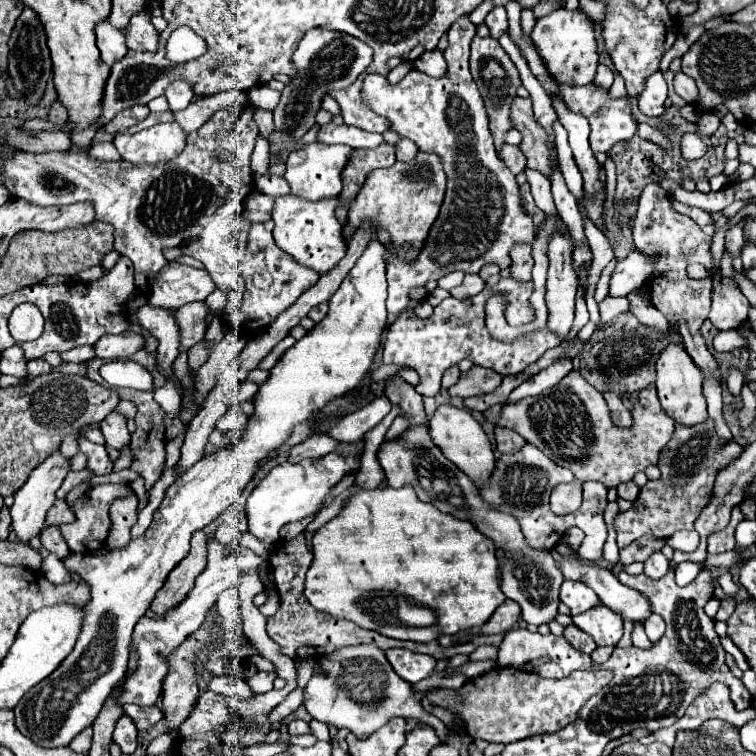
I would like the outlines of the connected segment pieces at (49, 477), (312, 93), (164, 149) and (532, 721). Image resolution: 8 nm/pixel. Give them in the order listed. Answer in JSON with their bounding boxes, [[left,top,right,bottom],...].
[[11,451,69,543],[269,27,373,161],[113,121,187,165],[457,667,613,743]]

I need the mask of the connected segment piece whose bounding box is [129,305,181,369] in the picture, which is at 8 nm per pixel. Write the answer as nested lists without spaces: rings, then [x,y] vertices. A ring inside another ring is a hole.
[[[143,305],[137,309],[137,317],[129,319],[157,337],[157,361],[161,361],[161,369],[171,369],[171,363],[179,355],[181,345],[181,331],[175,319],[175,311]]]

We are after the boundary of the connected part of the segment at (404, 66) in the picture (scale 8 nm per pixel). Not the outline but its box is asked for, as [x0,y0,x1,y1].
[387,61,413,83]

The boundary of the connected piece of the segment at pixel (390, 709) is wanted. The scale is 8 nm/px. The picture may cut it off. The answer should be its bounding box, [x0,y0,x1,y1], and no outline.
[303,645,435,737]

